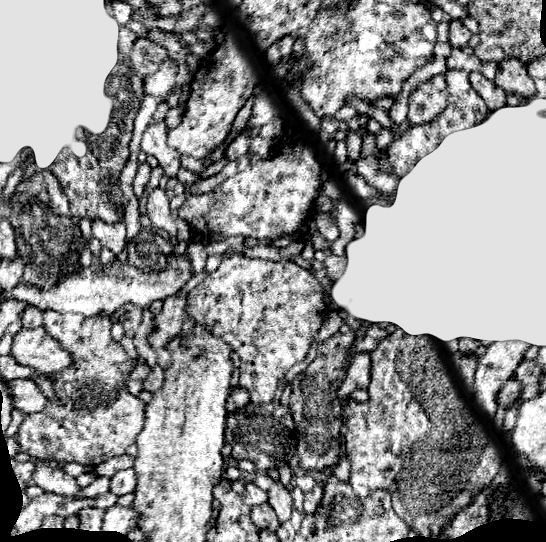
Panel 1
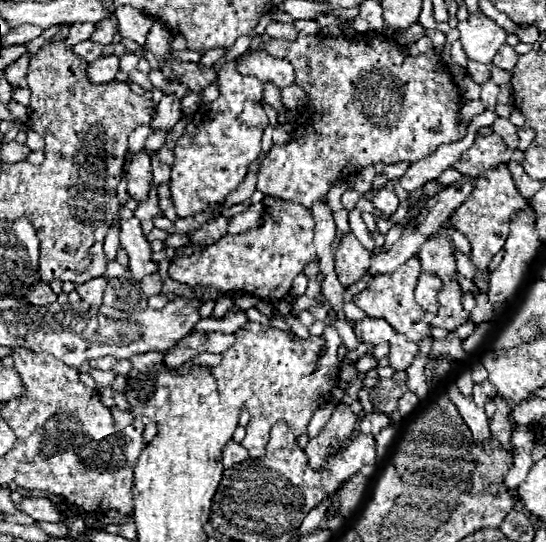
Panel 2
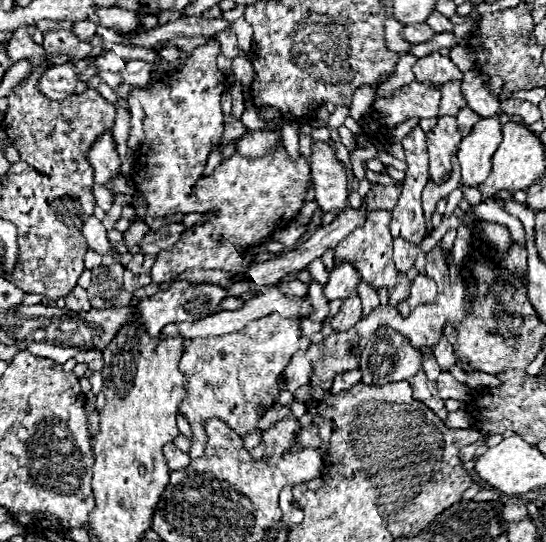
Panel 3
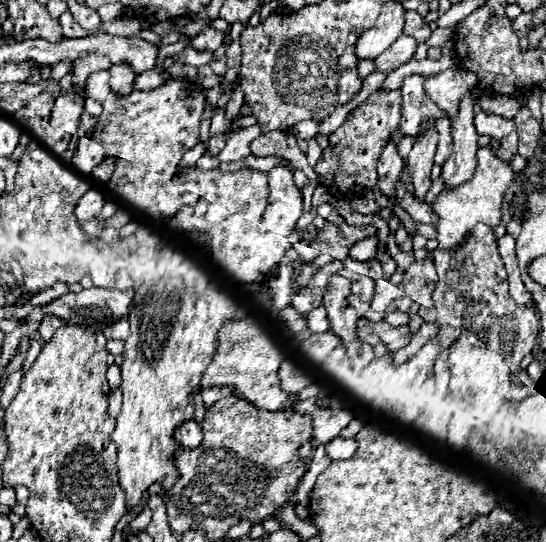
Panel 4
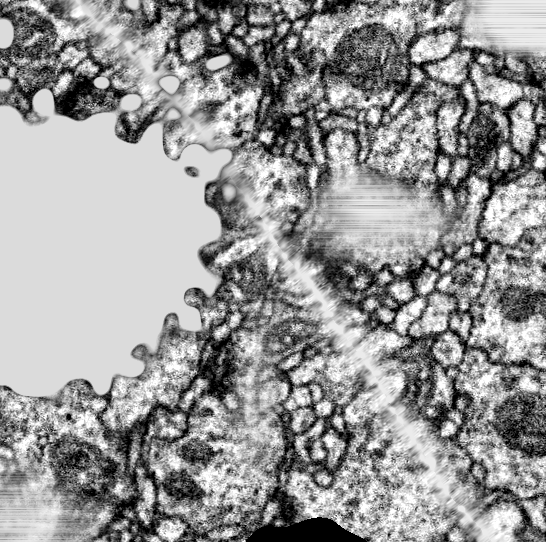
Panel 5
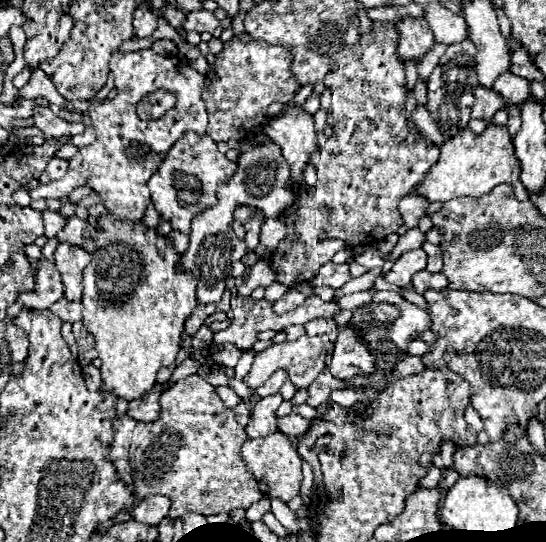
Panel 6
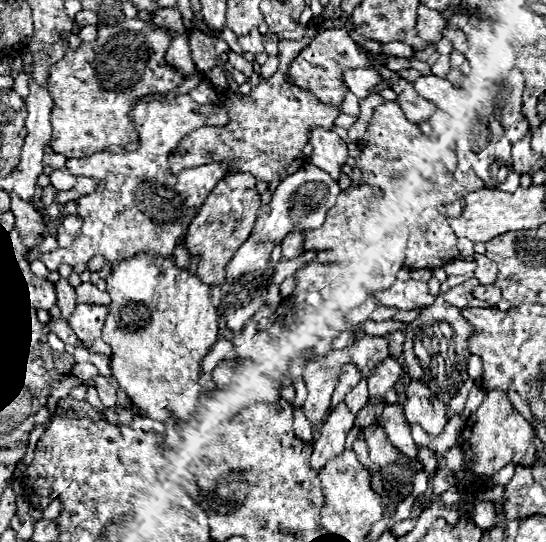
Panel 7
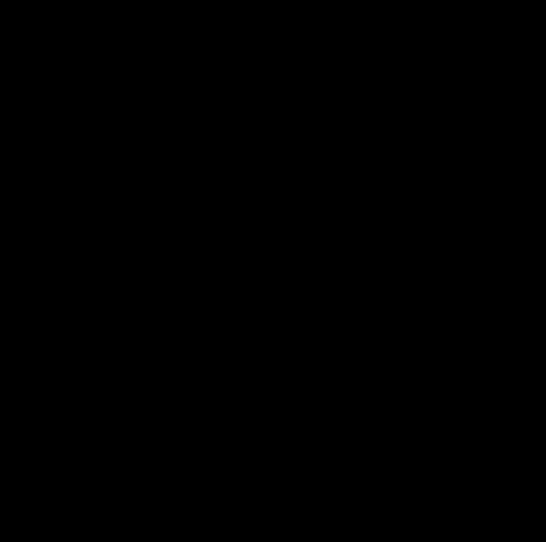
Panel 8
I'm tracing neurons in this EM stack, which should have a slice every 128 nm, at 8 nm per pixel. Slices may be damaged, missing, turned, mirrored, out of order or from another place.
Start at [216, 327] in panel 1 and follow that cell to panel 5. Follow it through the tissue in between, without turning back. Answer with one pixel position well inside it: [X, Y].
[290, 331]

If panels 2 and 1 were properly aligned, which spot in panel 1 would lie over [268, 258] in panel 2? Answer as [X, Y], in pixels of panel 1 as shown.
[272, 189]

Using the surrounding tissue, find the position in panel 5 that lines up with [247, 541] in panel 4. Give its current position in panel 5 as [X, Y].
[234, 539]

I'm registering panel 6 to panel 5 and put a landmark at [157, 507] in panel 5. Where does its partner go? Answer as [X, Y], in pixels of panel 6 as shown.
[144, 490]

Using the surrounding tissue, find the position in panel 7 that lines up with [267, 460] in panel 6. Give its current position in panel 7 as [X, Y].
[344, 487]

